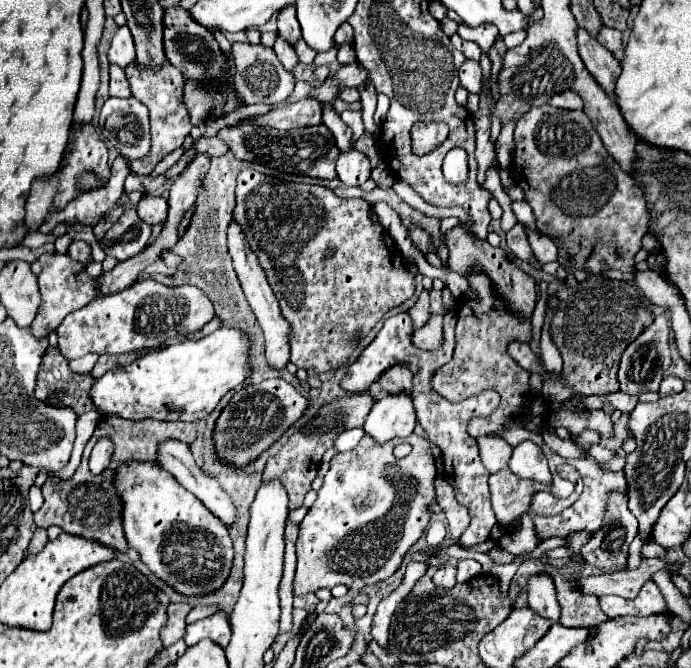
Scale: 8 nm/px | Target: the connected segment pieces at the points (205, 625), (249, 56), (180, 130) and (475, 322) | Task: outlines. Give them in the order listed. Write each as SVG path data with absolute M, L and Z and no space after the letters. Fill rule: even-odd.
M217 611L207 619L201 619L193 625L187 625L187 633L185 633L183 639L185 639L187 647L199 643L201 639L211 639L213 643L217 643L221 647L227 647L229 637L231 637L231 627L229 627L227 615Z
M235 43L233 45L233 57L235 57L235 65L237 65L235 85L237 85L237 91L243 95L247 105L255 105L255 103L279 105L291 95L291 91L293 91L293 75L283 69L283 65L279 63L279 59L275 57L271 47Z
M137 61L129 63L125 67L125 75L131 87L131 93L145 103L145 107L151 113L151 149L149 155L145 155L143 159L135 159L129 161L129 169L133 173L151 173L155 169L155 165L169 155L171 151L179 149L185 141L185 137L191 131L191 121L187 115L187 109L183 107L183 103L179 103L179 91L183 91L183 75L177 67L173 67L169 61L165 61L163 65L159 65L157 69L137 69Z
M471 273L469 275L469 283L471 287L479 293L479 301L463 301L459 305L457 311L457 347L455 347L455 355L453 359L441 367L433 379L431 385L435 387L435 391L445 397L447 401L463 401L471 395L479 395L485 389L493 389L501 395L499 407L485 418L474 418L471 421L471 436L476 438L481 435L489 435L489 433L499 433L507 439L507 443L511 447L523 443L525 439L537 443L545 457L549 459L549 467L557 465L557 453L553 453L541 435L531 433L525 429L525 423L533 417L533 415L543 415L549 413L547 411L547 401L541 397L533 397L529 393L529 371L521 369L505 351L507 343L513 339L519 339L523 343L531 341L531 321L519 321L515 315L511 315L503 303L499 303L499 299L495 299L493 287L487 279L487 275L483 273ZM515 411L527 411L525 417L521 419L513 419Z

